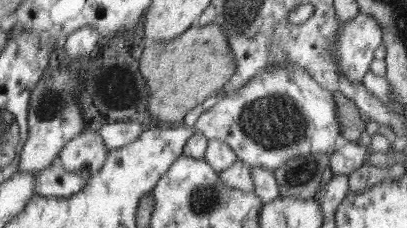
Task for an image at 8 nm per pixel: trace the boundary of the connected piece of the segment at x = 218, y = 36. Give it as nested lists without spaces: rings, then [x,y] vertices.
[[[215,23],[207,26],[198,26],[195,24],[182,36],[175,40],[164,42],[153,42],[145,47],[141,55],[140,73],[145,77],[145,82],[149,86],[149,115],[155,121],[163,122],[180,122],[187,111],[192,111],[193,108],[199,107],[208,97],[217,95],[224,89],[224,85],[236,76],[238,62],[232,51],[232,46],[229,45],[227,35],[221,30],[221,27]]]

